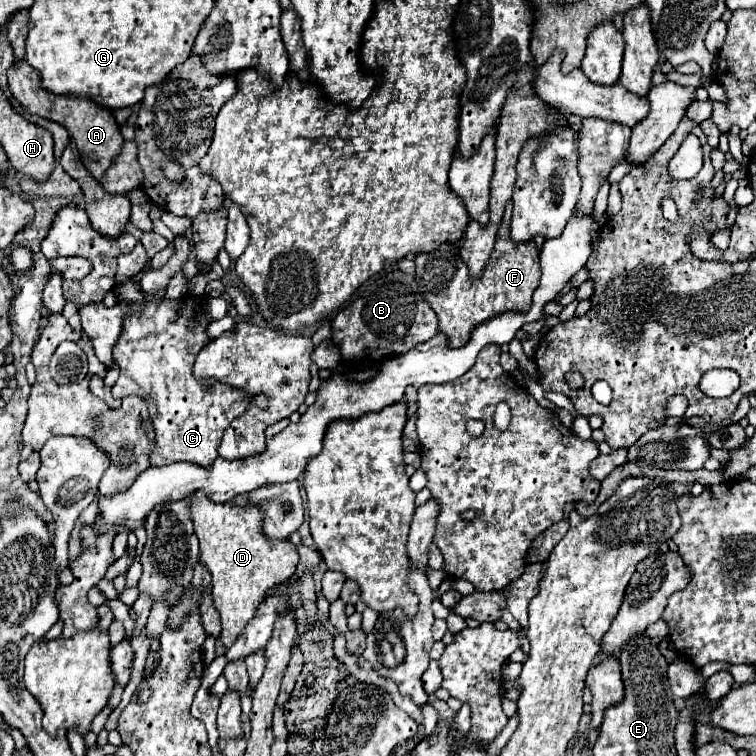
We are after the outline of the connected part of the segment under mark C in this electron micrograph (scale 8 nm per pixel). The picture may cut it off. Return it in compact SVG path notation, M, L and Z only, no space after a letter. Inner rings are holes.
M191 295L165 303L133 303L133 311L125 319L123 335L113 351L121 373L111 393L119 399L137 395L147 401L149 421L155 429L155 449L151 453L151 465L155 467L189 461L209 469L217 459L217 447L225 429L247 409L247 393L217 381L211 381L211 389L205 391L191 373L195 355L209 343L209 337L203 335L209 319L201 311L203 299Z

